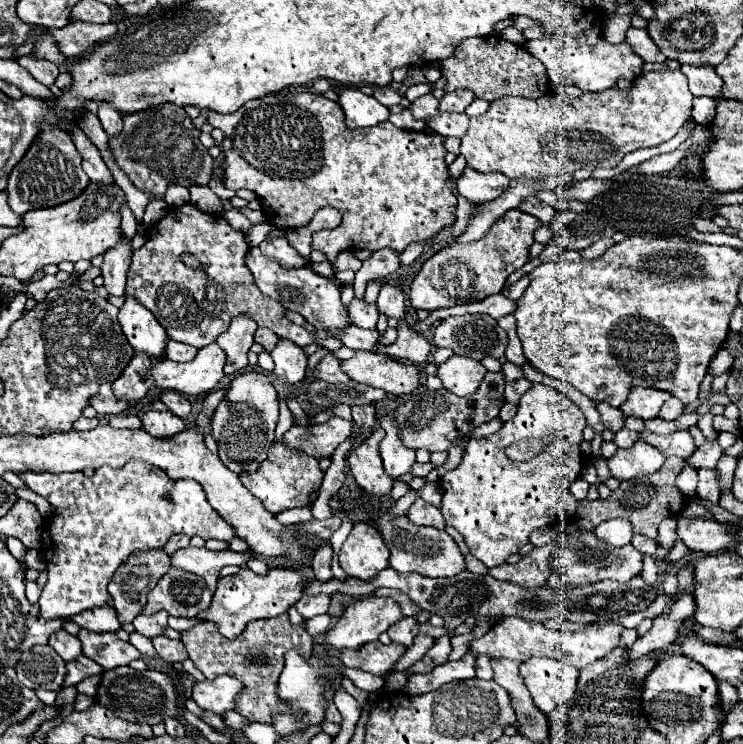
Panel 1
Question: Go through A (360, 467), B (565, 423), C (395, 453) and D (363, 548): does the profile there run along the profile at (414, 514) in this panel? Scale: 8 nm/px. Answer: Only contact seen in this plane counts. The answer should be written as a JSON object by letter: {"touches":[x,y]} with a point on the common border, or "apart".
{"A":"apart","B":{"touches":[442,516]},"C":"apart","D":"apart"}

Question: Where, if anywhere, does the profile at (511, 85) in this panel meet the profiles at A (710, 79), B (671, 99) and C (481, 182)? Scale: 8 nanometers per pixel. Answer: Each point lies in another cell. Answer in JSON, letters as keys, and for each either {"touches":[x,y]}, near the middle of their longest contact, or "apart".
{"A":"apart","B":{"touches":[521,96]},"C":"apart"}

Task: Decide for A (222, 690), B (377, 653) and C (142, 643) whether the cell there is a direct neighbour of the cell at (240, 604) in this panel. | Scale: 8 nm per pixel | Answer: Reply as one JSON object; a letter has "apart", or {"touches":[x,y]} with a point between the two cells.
{"A":"apart","B":"apart","C":"apart"}

